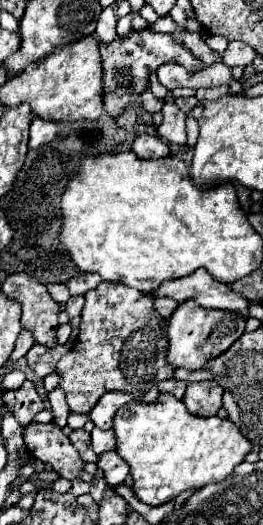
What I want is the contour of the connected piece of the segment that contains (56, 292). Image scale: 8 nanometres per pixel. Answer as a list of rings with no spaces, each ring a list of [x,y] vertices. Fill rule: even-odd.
[[[53,283],[53,285],[49,285],[47,287],[49,289],[49,293],[51,293],[51,297],[57,301],[57,303],[61,303],[61,305],[65,305],[67,301],[69,301],[69,289],[67,289],[67,285],[61,285],[61,283]]]

